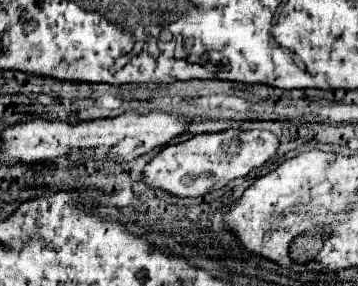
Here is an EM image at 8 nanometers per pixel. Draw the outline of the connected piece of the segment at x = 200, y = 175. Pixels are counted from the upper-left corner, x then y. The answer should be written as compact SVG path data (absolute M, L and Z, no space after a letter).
M225 130L215 134L197 134L181 144L165 146L143 170L145 182L163 188L179 198L201 196L223 188L235 178L247 176L253 168L267 162L279 148L279 138L269 130Z

